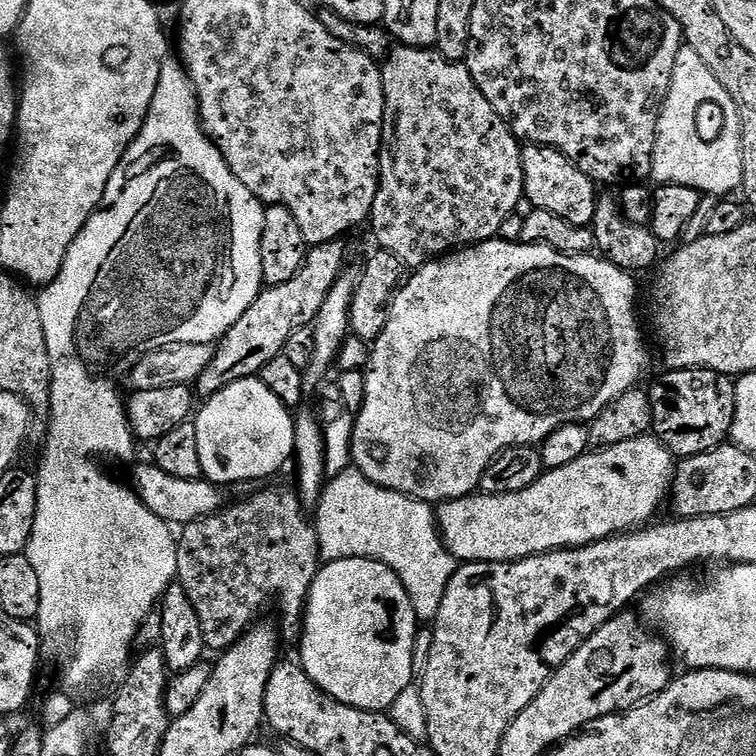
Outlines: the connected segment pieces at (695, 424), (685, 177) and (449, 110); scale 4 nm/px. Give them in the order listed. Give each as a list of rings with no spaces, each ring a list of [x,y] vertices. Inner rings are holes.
[[[677,368],[663,374],[653,388],[647,389],[652,407],[651,431],[660,443],[676,458],[706,454],[725,443],[734,422],[733,377],[705,368]]]
[[[689,46],[681,47],[674,74],[670,82],[668,96],[660,110],[660,121],[656,131],[656,145],[652,155],[651,179],[657,185],[681,184],[696,188],[701,194],[712,195],[712,198],[724,198],[741,187],[742,178],[742,142],[740,141],[740,119],[734,106],[734,98],[726,94],[726,86],[714,78],[707,59],[700,56]]]
[[[397,43],[396,48],[388,52],[388,61],[383,61],[380,73],[384,87],[384,142],[380,146],[380,185],[378,194],[374,198],[374,206],[370,217],[372,232],[381,249],[389,257],[401,260],[404,264],[419,266],[428,263],[430,258],[439,258],[453,250],[480,244],[483,240],[498,237],[499,226],[506,218],[515,213],[524,200],[524,171],[522,170],[521,141],[516,139],[508,129],[508,124],[486,102],[482,90],[474,82],[467,63],[448,60],[432,48],[411,48],[402,43]]]

